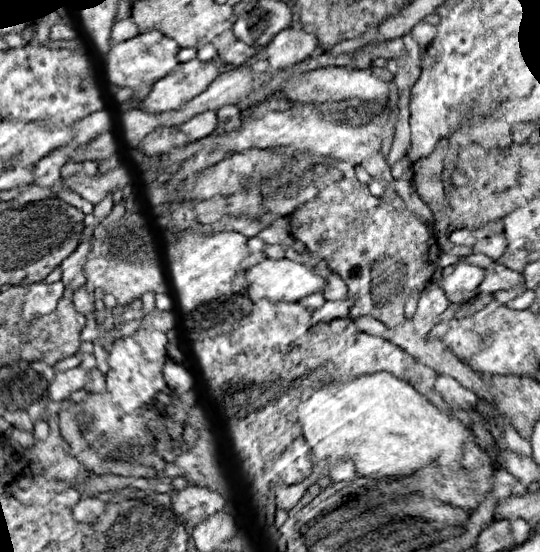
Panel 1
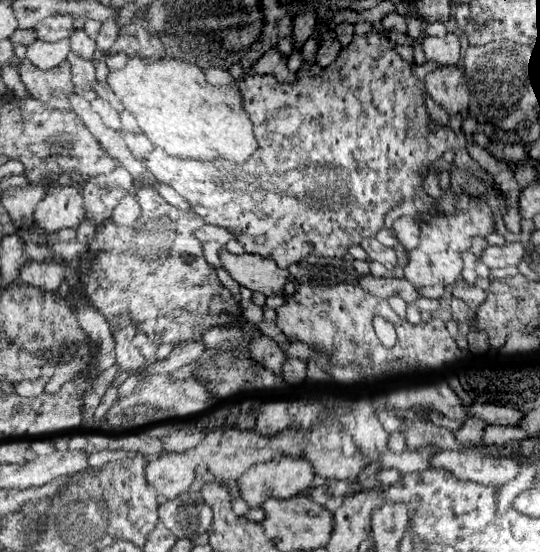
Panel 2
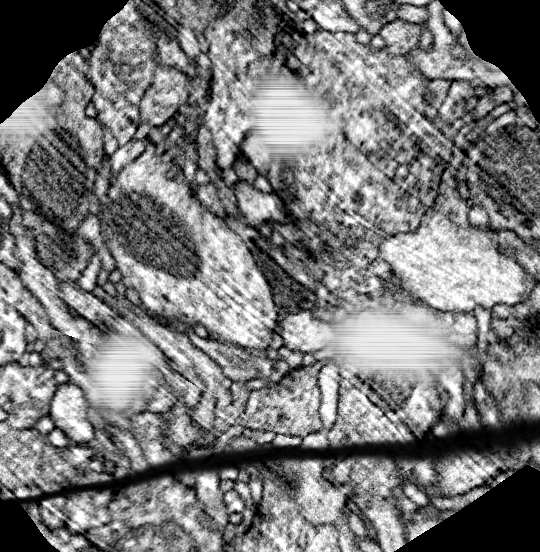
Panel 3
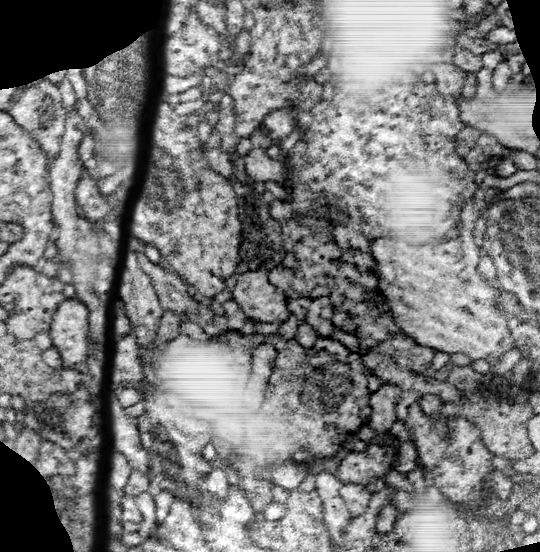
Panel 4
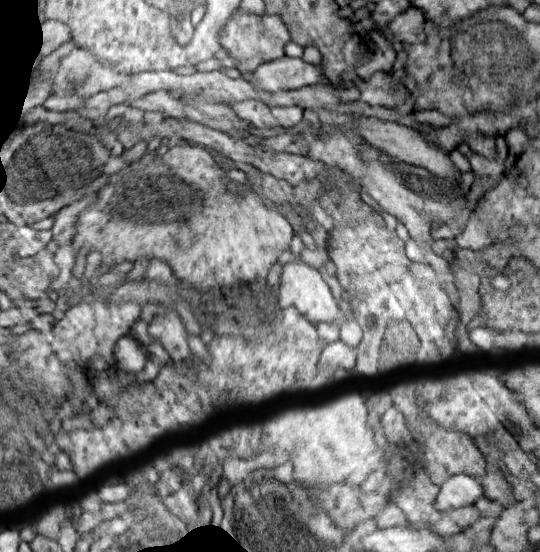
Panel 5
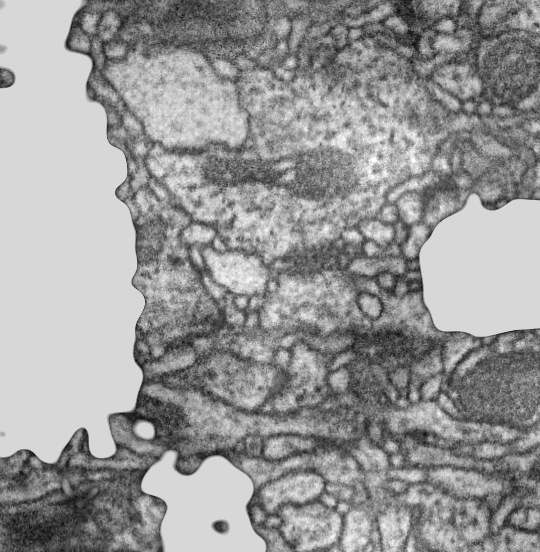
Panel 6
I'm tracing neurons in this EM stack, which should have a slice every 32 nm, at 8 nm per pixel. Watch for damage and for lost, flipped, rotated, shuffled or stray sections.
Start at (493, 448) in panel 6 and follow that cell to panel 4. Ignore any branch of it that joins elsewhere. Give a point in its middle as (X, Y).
(68, 100)

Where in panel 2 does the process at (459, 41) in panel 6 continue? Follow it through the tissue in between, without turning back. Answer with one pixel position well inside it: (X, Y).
(449, 51)

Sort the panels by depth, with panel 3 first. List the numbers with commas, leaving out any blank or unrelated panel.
3, 4, 5, 1, 2, 6

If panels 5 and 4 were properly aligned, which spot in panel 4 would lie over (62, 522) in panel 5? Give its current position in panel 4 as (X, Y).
(488, 34)

